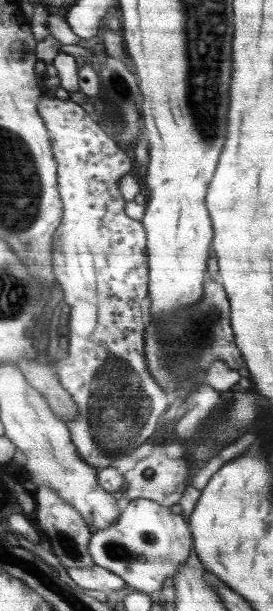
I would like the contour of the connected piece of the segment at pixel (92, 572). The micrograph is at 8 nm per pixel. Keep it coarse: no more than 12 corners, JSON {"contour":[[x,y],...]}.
{"contour":[[102,566],[68,567],[81,588],[108,593],[126,587],[121,575]]}

